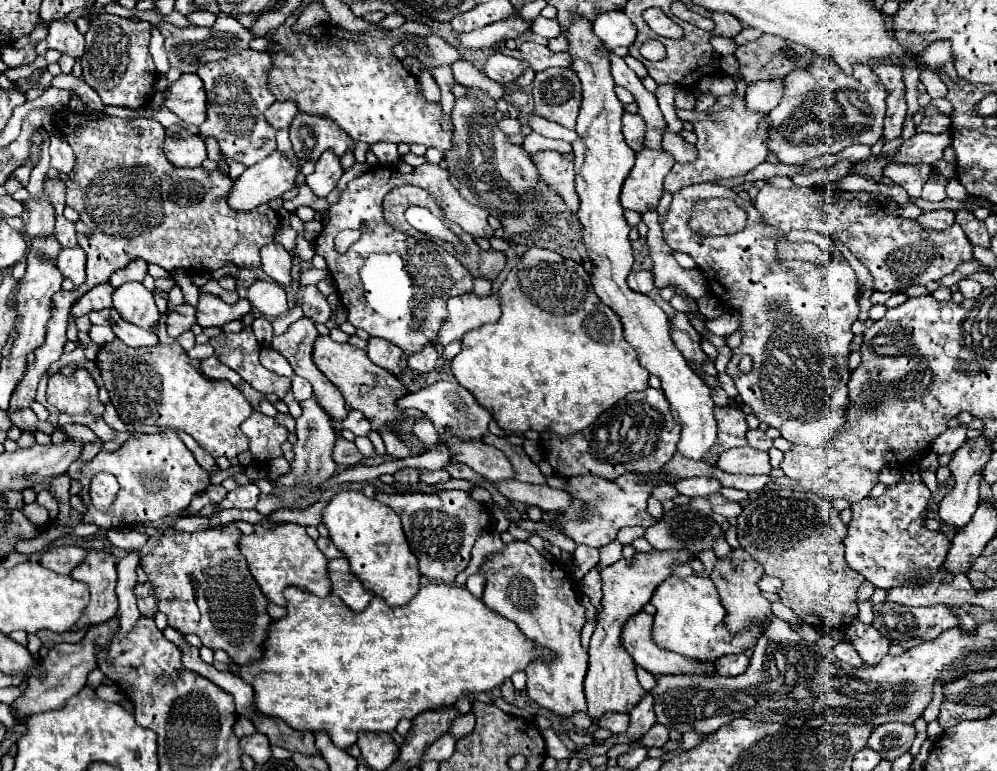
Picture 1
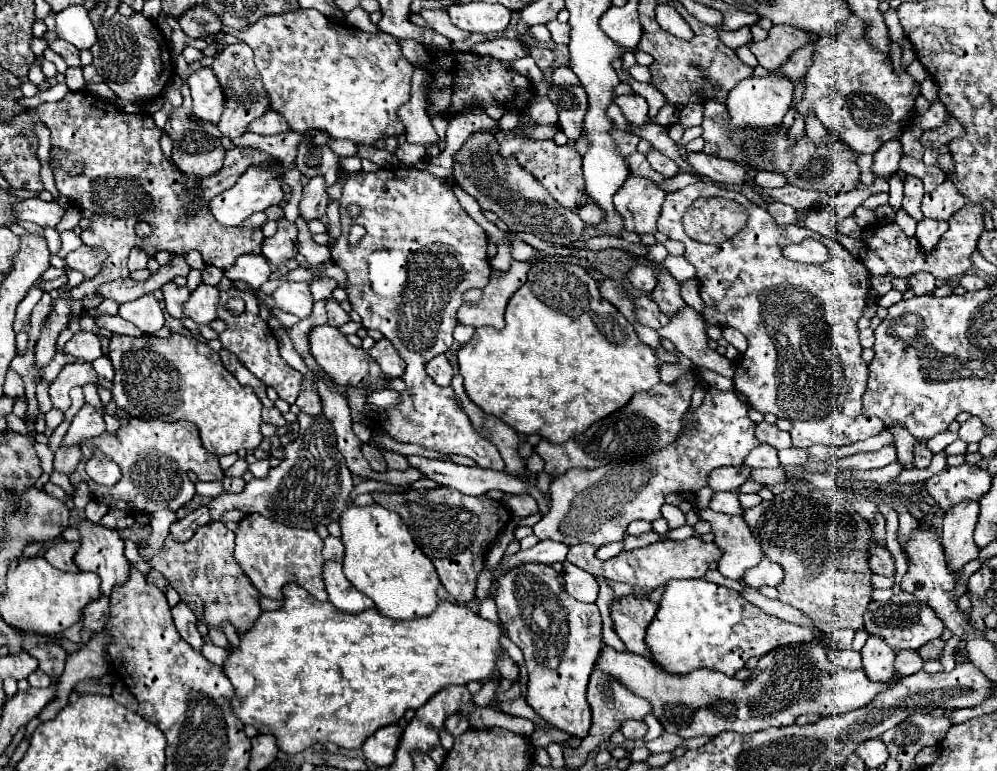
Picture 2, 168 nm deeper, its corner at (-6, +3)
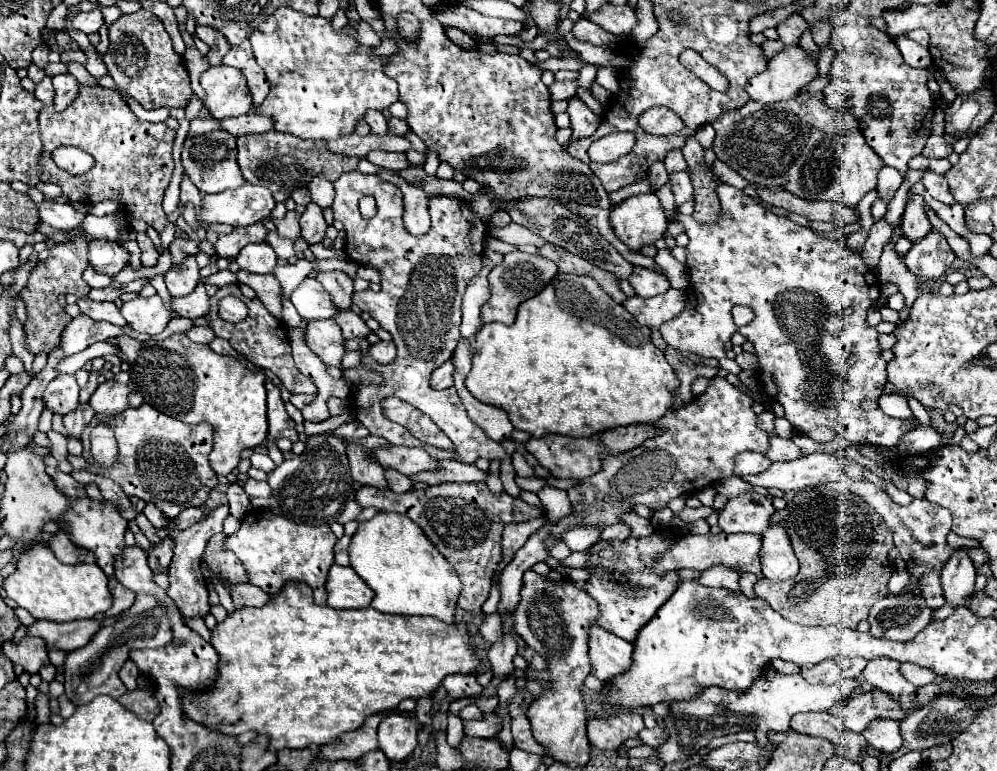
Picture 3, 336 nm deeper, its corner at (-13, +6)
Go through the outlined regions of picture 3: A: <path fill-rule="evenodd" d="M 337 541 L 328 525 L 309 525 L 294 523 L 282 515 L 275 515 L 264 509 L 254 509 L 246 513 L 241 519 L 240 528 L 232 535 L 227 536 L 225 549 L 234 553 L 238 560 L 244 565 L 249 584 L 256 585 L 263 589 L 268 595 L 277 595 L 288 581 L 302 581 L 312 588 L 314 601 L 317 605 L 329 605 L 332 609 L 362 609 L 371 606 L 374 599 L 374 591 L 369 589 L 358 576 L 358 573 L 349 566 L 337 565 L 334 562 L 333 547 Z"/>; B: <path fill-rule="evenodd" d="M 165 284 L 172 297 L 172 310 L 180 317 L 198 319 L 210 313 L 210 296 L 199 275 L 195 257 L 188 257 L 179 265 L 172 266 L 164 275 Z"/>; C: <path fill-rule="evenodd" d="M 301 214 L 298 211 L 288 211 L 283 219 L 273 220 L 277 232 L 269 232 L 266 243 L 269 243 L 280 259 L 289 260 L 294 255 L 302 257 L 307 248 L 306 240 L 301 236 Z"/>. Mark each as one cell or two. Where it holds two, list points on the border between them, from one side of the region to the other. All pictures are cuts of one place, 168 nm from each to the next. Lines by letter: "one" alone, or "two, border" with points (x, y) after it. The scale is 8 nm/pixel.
A: two, border (334, 564), (327, 572), (324, 586), (327, 603)
B: two, border (201, 280), (188, 294), (172, 298)
C: two, border (276, 232), (292, 242), (294, 254)

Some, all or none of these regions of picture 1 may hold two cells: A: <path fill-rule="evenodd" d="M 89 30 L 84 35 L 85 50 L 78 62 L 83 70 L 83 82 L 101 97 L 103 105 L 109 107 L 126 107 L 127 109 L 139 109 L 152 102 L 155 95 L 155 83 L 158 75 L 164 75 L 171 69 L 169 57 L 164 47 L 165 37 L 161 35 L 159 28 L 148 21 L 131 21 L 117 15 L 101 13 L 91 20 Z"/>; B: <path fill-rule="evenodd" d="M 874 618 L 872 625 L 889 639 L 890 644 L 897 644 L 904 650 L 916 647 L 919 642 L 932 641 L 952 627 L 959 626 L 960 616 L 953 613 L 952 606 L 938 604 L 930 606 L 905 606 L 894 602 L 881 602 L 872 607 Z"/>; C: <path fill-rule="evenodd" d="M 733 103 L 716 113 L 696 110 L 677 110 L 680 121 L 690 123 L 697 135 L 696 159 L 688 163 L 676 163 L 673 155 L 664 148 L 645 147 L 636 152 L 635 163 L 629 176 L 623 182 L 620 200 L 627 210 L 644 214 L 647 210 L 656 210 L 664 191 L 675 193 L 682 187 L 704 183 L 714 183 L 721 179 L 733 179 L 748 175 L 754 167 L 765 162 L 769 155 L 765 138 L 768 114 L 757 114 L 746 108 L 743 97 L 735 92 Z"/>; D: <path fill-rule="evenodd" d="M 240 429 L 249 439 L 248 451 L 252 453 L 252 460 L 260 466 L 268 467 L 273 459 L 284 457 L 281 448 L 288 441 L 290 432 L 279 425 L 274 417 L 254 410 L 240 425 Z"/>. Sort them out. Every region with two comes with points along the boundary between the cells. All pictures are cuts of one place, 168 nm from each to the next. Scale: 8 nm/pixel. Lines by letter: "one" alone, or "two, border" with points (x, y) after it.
A: two, border (151, 24), (148, 51), (158, 74)
B: one
C: two, border (675, 161), (664, 179), (664, 190)
D: one

